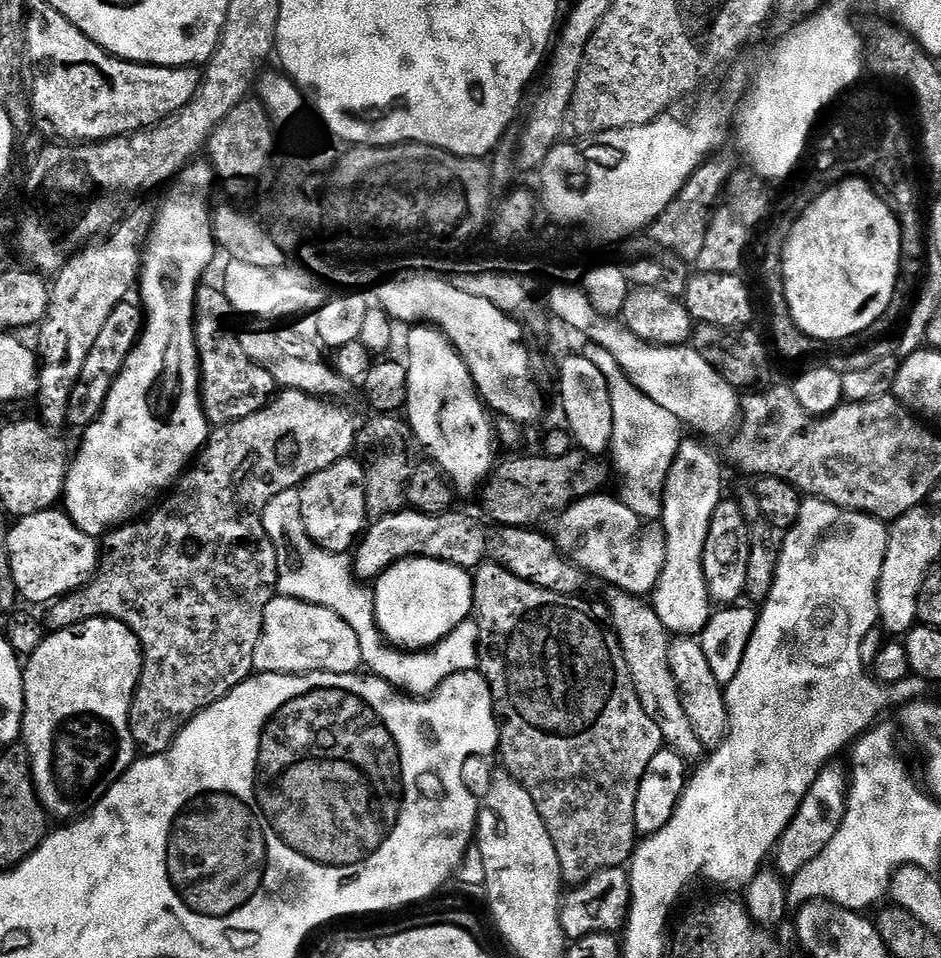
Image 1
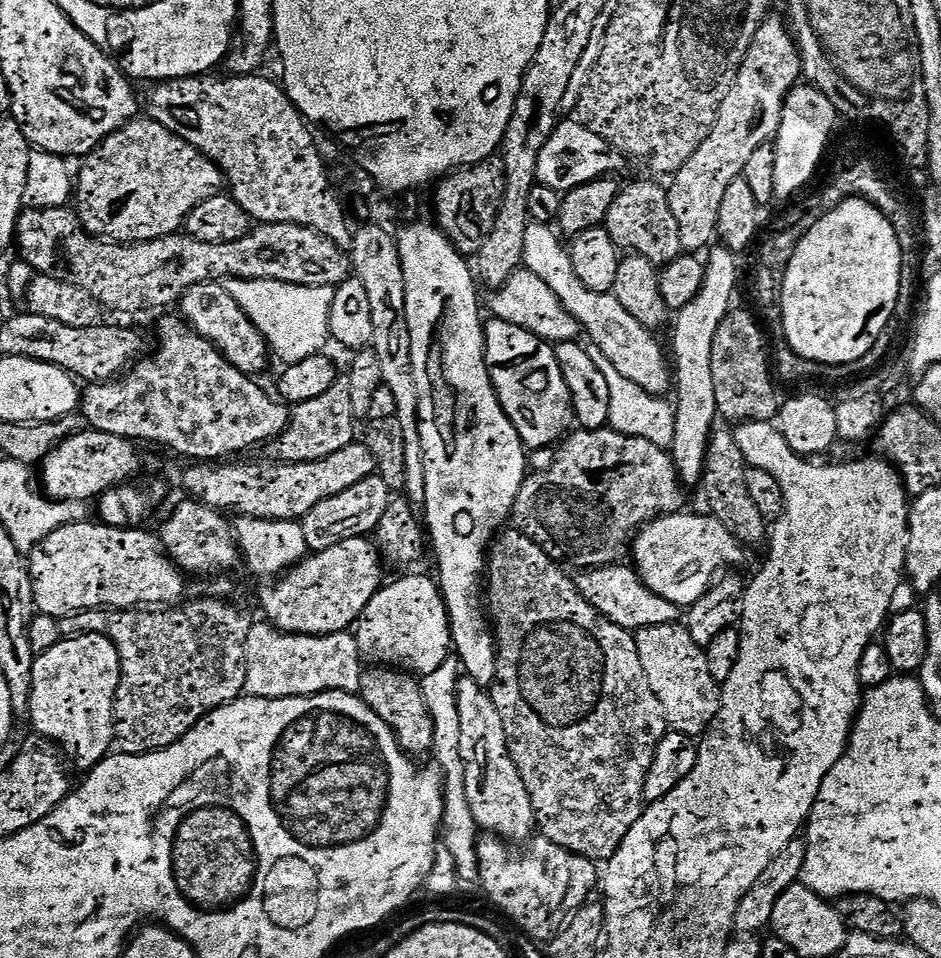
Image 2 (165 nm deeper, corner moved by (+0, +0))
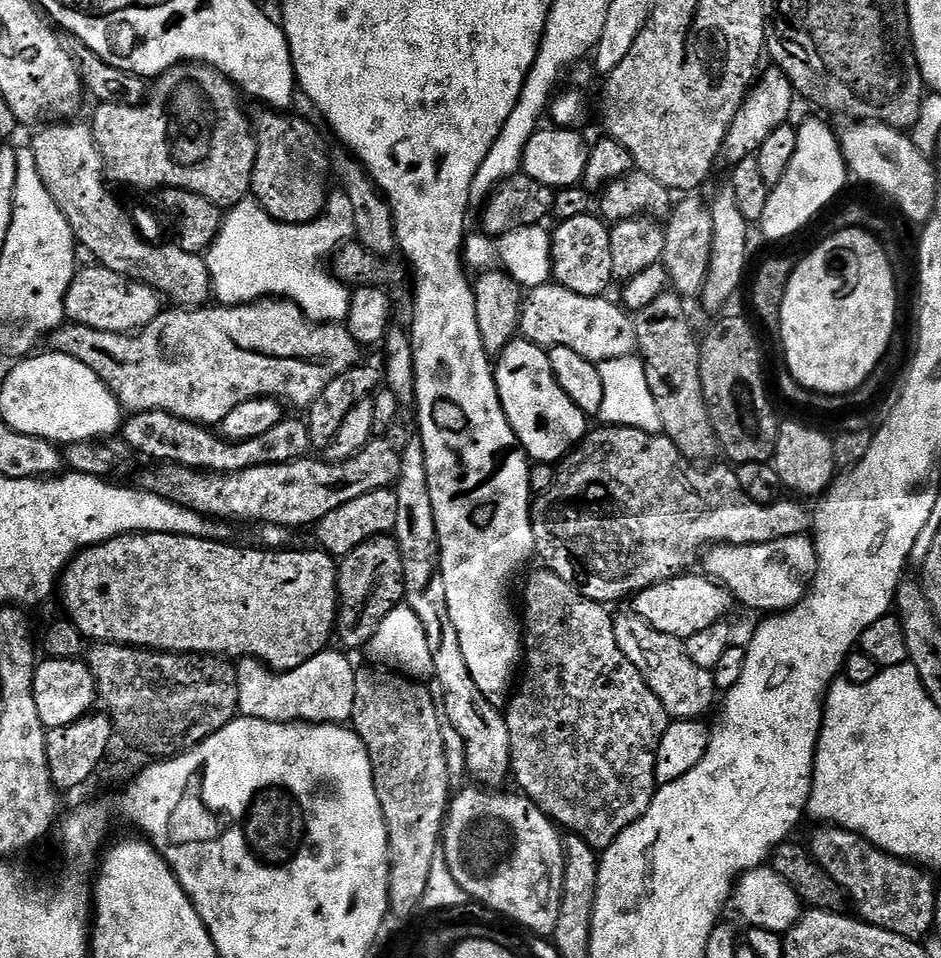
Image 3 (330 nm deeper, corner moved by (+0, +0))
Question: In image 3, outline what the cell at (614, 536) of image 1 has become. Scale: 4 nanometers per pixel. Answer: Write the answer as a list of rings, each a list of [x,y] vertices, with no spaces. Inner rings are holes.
[[[807,535],[778,538],[762,544],[718,544],[707,549],[702,556],[703,575],[724,585],[737,605],[745,604],[756,612],[764,612],[760,614],[787,612],[802,602],[816,575],[816,566],[816,546]]]

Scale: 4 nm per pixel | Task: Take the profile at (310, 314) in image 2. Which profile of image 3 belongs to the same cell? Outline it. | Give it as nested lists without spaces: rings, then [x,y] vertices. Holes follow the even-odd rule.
[[[343,194],[333,195],[326,205],[326,214],[318,220],[311,220],[309,224],[279,224],[255,198],[245,198],[231,205],[223,217],[216,241],[206,253],[215,299],[221,305],[231,306],[251,304],[265,298],[283,298],[297,304],[311,320],[319,323],[340,324],[347,321],[352,292],[349,285],[332,275],[326,261],[341,244],[353,239],[353,229],[340,225],[340,215],[351,211],[350,198]]]

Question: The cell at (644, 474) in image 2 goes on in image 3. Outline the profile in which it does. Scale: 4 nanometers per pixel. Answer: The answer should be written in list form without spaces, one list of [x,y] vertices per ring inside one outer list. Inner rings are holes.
[[[600,426],[600,429],[589,431],[587,436],[573,451],[562,460],[559,465],[560,473],[556,476],[556,481],[537,495],[532,501],[532,529],[536,539],[536,550],[543,567],[549,572],[558,574],[568,584],[575,584],[580,589],[580,593],[591,600],[599,600],[601,604],[611,605],[611,600],[624,600],[635,597],[636,593],[646,590],[655,584],[661,584],[667,580],[673,580],[675,576],[685,575],[689,570],[697,567],[702,553],[718,544],[762,544],[764,542],[774,542],[778,538],[790,538],[791,536],[803,536],[813,527],[814,516],[800,504],[795,504],[792,500],[777,498],[770,504],[754,504],[749,502],[748,495],[738,486],[738,478],[731,467],[710,468],[714,466],[697,466],[687,460],[678,450],[678,446],[663,434],[655,432],[643,432],[637,428],[617,428],[615,426]]]

